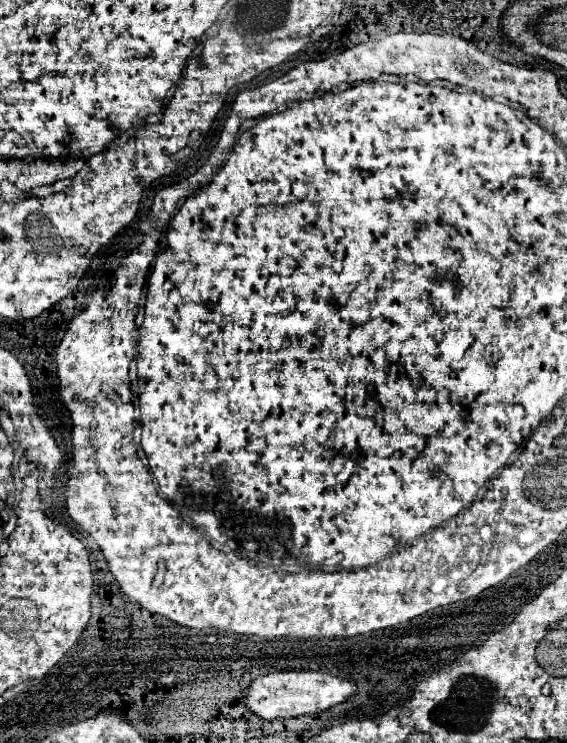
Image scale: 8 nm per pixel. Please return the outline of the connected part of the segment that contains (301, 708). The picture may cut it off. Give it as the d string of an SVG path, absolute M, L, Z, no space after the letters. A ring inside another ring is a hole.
M275 672L269 676L257 678L247 690L245 704L251 712L265 720L273 718L293 718L301 714L317 714L329 710L347 698L351 698L357 690L357 684L347 678L323 674L323 672Z

